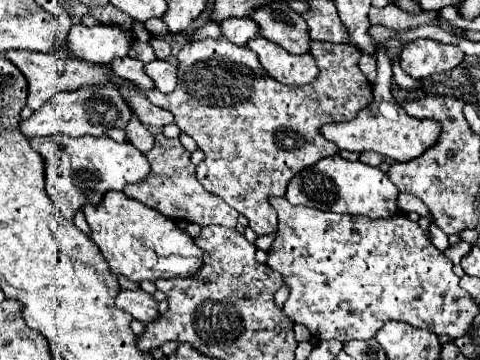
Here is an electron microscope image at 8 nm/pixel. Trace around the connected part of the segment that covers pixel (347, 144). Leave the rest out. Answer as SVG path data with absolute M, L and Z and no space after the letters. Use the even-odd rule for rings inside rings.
M379 43L379 53L377 55L377 81L373 83L373 101L363 109L359 111L359 115L353 119L353 121L347 121L347 123L327 123L319 129L319 133L333 141L339 149L347 149L347 151L357 151L357 153L363 153L363 151L375 151L375 153L381 153L383 157L391 159L391 161L411 161L415 157L419 157L425 149L429 149L437 137L439 137L439 131L441 127L431 121L431 119L413 119L409 117L401 107L399 107L399 113L397 117L389 119L385 117L381 111L379 111L379 103L381 101L387 101L387 103L395 103L389 87L391 87L391 63L389 63L389 57L383 49L383 45Z

